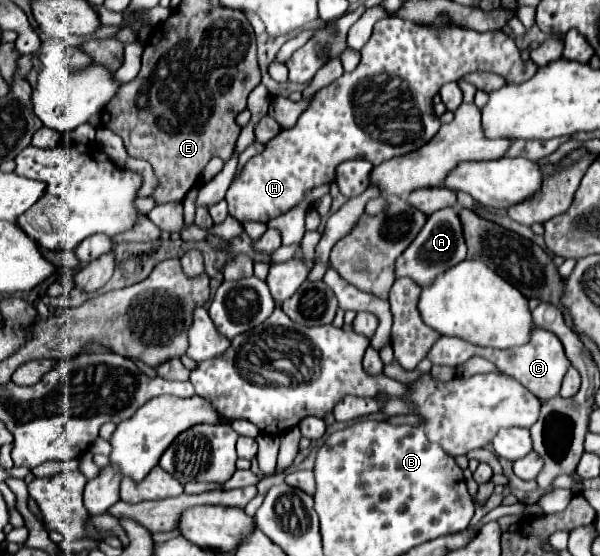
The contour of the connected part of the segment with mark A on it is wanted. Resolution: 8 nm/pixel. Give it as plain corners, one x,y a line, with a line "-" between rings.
446,207
428,217
426,225
410,243
410,247
398,257
396,277
412,277
420,287
424,287
426,283
432,283
442,271
448,271
462,259
466,259
466,241
462,233
462,221
454,207

